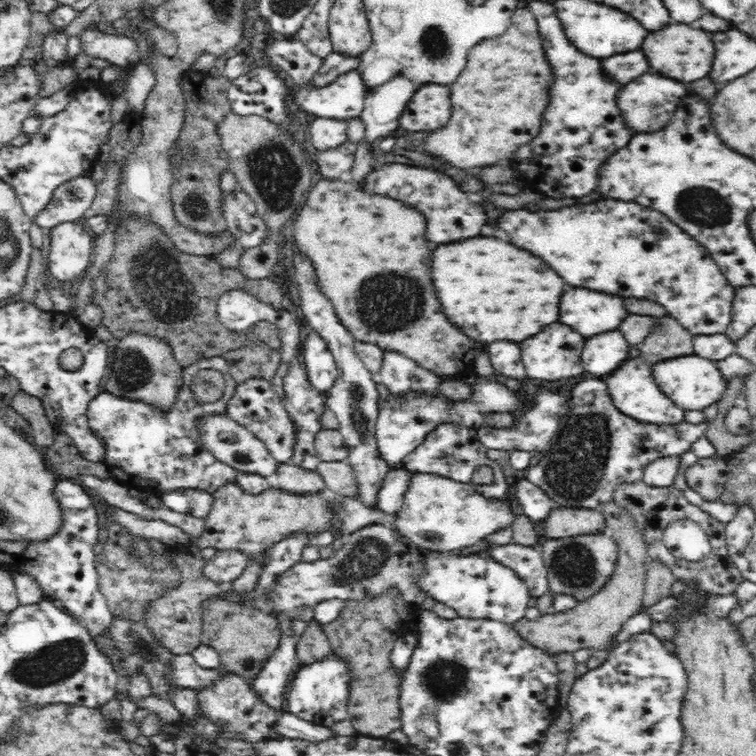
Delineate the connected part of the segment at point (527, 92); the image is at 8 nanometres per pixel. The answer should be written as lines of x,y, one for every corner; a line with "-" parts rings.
516,9
502,36
470,50
466,68
450,86
450,118
442,128
426,134
422,148
454,168
499,164
538,132
548,84
550,66
544,58
536,20
530,10

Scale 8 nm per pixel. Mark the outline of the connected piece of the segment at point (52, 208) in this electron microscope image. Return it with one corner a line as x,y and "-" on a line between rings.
88,175
69,179
53,190
50,202
34,214
32,224
38,228
52,229
60,222
82,220
92,206
97,187

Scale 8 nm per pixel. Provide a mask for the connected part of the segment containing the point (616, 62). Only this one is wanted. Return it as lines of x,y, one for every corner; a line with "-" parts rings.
628,52
628,54
618,54
614,58
602,60
602,72
612,82
618,82
618,86
622,86
646,74
648,66
642,52

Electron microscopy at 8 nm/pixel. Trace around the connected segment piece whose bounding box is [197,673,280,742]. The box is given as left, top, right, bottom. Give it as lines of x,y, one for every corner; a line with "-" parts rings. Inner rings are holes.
230,673
215,685
198,692
197,697
201,702
201,707
205,710
205,716
209,716
209,720
223,720
223,722
227,722
229,728
238,730
238,733
240,733
238,742
241,740
258,742
276,739
276,735
270,733
268,726
276,720
276,716
280,712
266,709
258,701
258,697
254,696
254,693
248,689
248,681
241,676

